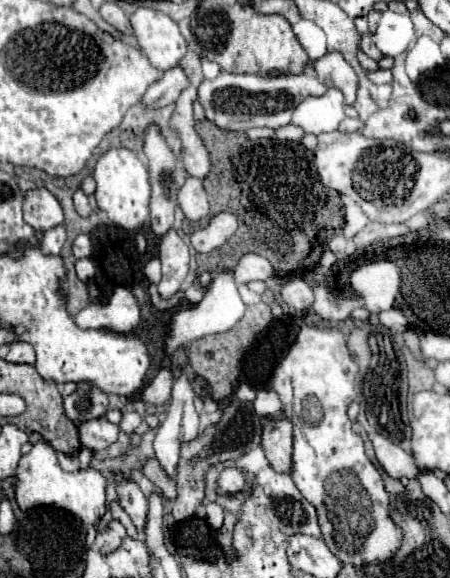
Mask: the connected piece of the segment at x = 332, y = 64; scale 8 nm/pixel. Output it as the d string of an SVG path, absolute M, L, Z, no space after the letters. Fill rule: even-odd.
M327 52L323 58L319 58L313 64L319 82L325 86L335 86L343 90L345 102L353 104L355 102L355 90L357 90L357 74L353 66L343 58L339 52Z

